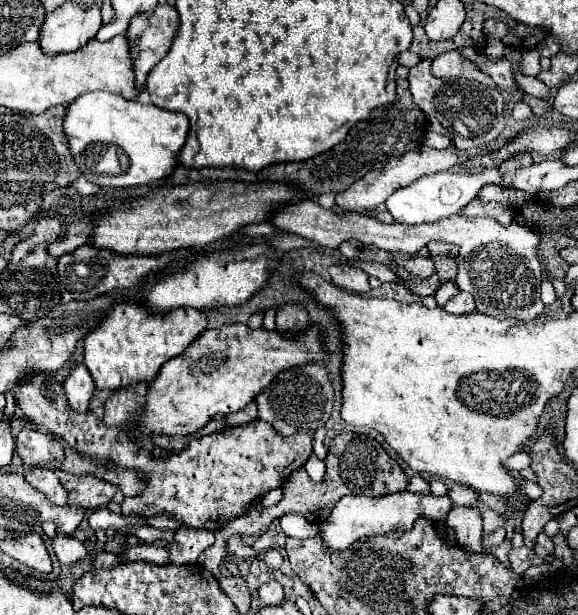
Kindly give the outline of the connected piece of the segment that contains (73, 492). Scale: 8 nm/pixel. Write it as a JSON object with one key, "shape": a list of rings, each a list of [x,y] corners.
{"shape":[[[55,470],[55,474],[59,476],[61,484],[69,490],[69,502],[71,506],[81,506],[85,510],[95,510],[95,508],[101,508],[105,506],[113,494],[117,492],[117,486],[107,482],[107,480],[101,480],[101,478],[95,478],[93,474],[69,474],[69,472],[63,472],[63,470]]]}

